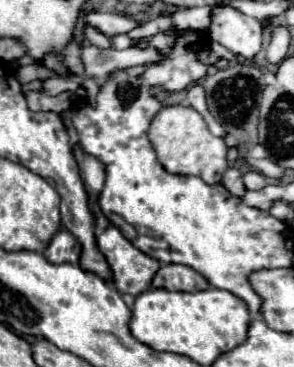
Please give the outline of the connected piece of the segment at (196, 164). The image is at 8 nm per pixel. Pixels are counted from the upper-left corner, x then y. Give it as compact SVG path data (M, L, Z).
M177 104L161 108L159 114L151 120L149 140L157 152L157 160L171 174L195 174L207 184L217 184L229 168L227 144L223 138L217 138L209 132L201 114L191 106Z

